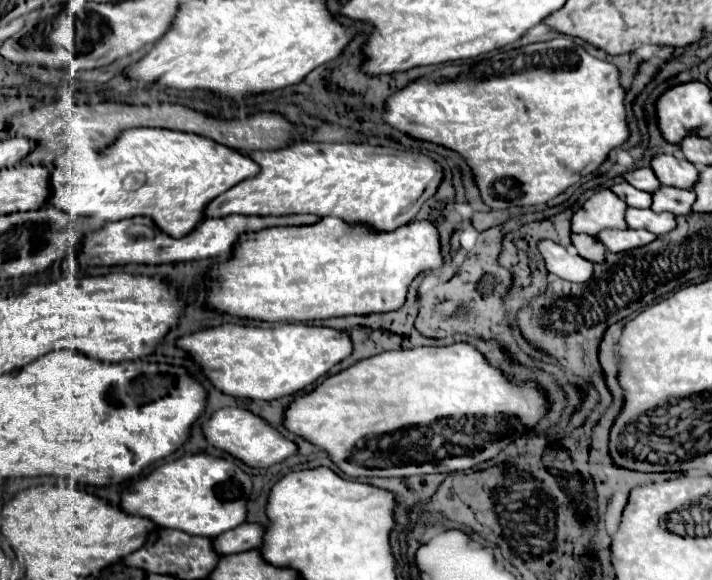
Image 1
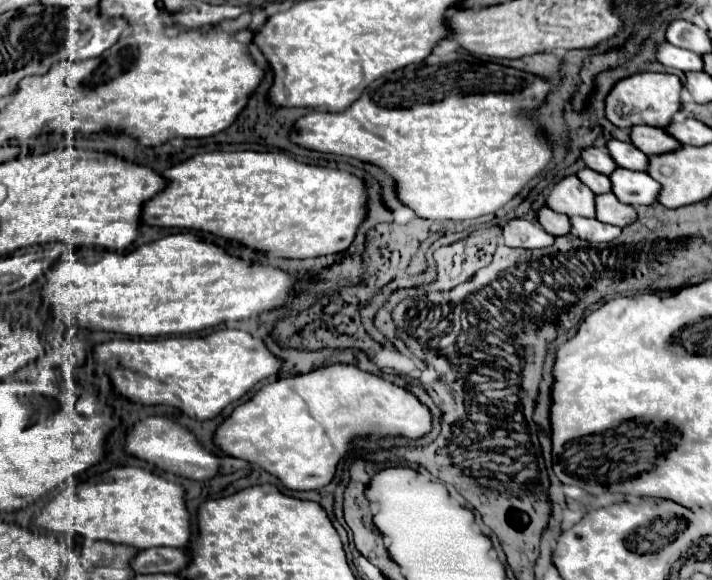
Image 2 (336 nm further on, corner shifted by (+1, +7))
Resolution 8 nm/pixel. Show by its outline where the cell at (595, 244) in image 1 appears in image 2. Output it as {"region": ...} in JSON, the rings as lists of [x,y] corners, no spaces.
{"region":[[[543,207],[539,211],[539,223],[543,225],[543,229],[555,237],[561,237],[561,235],[567,235],[571,231],[571,223],[569,223],[569,217],[565,215],[559,215],[555,211],[551,211],[549,207]]]}

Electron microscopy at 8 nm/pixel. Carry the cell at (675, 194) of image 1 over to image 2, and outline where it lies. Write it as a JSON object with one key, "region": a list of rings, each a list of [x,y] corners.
{"region":[[[619,167],[611,173],[611,181],[617,199],[627,205],[657,203],[657,197],[661,193],[661,185],[647,171],[631,171]]]}

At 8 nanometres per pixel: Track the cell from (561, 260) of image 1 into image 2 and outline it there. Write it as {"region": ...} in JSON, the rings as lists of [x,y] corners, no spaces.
{"region":[[[511,219],[503,227],[503,243],[507,247],[541,249],[541,247],[551,247],[555,243],[555,237],[549,235],[539,223],[527,219]]]}

